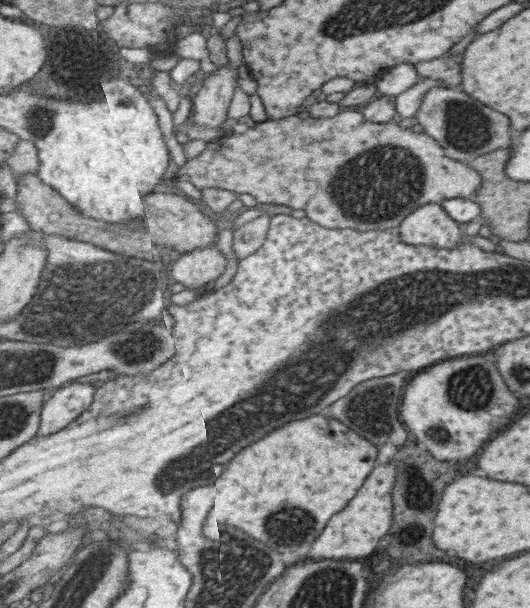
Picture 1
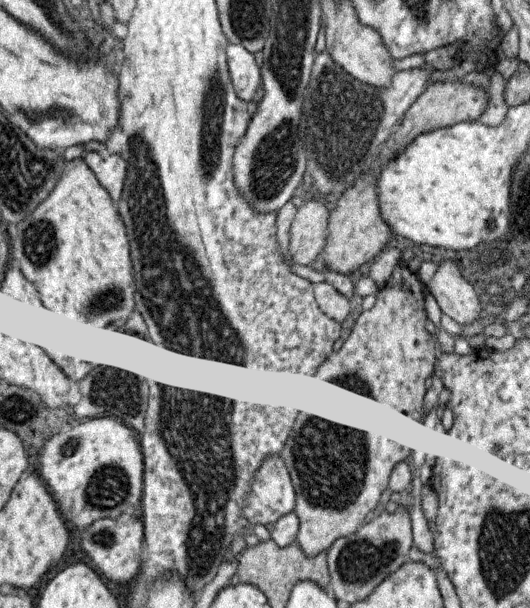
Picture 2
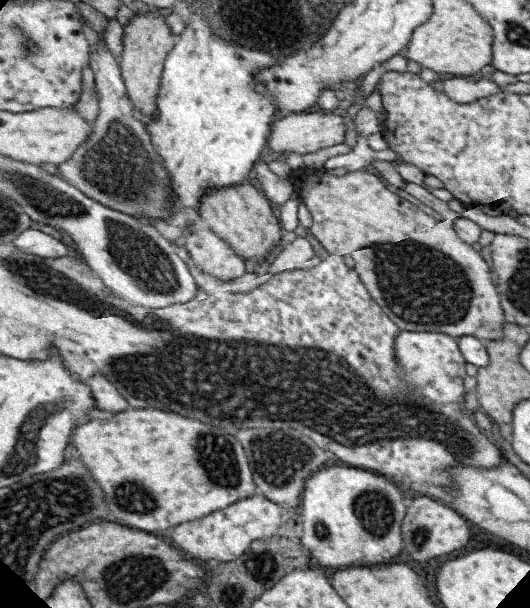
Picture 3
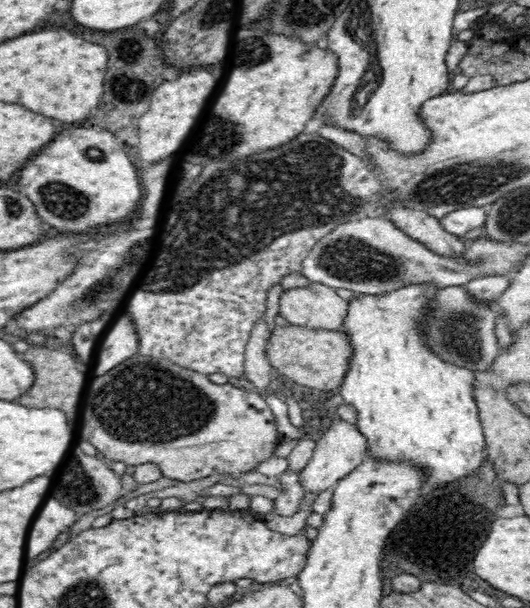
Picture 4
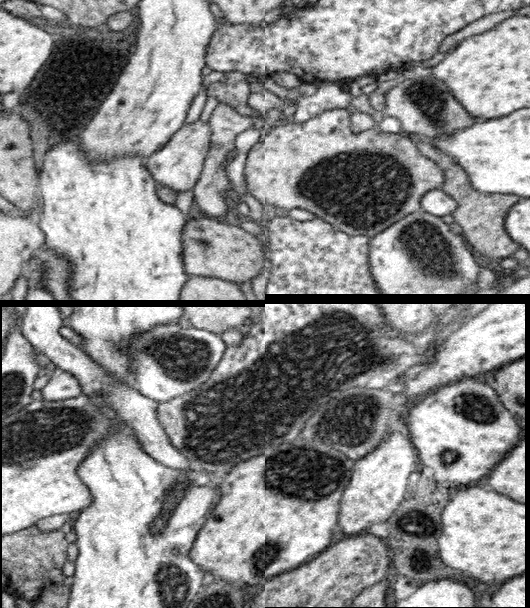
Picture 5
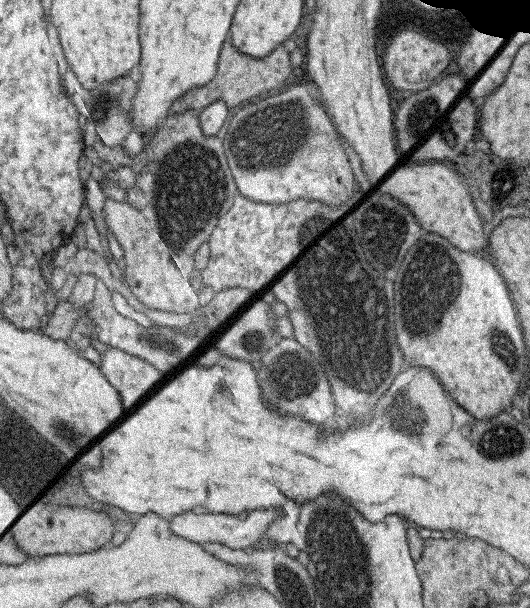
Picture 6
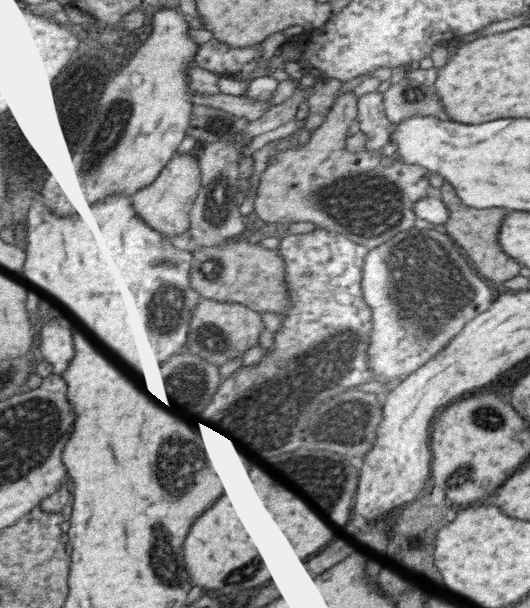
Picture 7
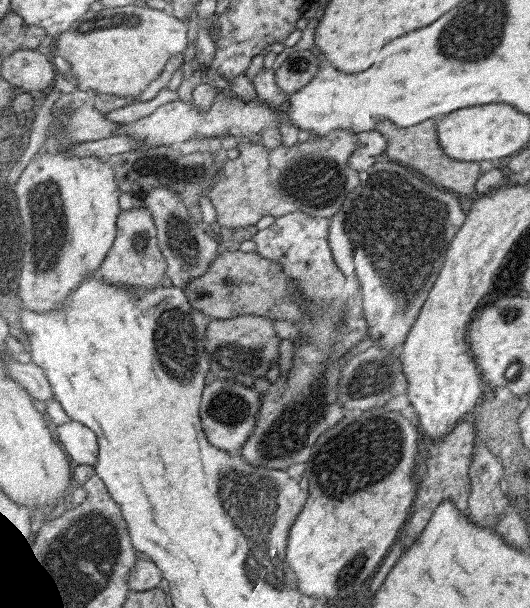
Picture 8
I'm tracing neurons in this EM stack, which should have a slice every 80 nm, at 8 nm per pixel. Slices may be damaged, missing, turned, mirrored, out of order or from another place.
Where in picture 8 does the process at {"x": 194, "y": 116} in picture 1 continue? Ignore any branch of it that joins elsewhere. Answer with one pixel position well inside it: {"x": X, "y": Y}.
{"x": 137, "y": 259}

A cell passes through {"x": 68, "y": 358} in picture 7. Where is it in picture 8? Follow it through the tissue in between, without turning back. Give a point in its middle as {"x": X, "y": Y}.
{"x": 82, "y": 442}

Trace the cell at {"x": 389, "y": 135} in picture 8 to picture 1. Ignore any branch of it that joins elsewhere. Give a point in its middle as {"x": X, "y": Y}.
{"x": 505, "y": 205}

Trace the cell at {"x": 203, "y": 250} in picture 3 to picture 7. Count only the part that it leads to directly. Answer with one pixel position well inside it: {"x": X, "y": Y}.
{"x": 225, "y": 333}

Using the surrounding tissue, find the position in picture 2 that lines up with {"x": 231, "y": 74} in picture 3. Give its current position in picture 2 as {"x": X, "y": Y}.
{"x": 471, "y": 191}

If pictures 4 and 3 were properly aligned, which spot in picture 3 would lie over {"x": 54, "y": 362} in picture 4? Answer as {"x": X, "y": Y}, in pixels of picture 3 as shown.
{"x": 485, "y": 401}

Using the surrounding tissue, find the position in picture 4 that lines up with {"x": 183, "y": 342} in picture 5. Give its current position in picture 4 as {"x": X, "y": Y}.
{"x": 340, "y": 267}

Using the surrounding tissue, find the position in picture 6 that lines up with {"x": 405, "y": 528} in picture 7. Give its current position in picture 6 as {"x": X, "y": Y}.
{"x": 490, "y": 193}

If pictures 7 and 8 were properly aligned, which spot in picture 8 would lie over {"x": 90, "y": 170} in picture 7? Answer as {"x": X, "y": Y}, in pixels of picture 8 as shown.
{"x": 46, "y": 254}

